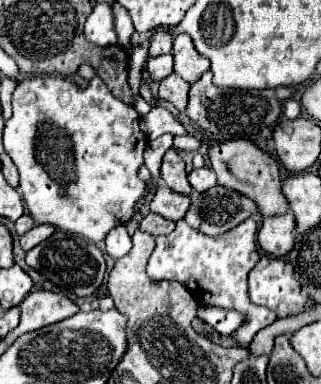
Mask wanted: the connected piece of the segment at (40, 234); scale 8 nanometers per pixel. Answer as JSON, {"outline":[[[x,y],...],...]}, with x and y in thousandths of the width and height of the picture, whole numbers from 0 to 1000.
{"outline":[[[112,586],[112,591],[100,591],[87,607],[75,607],[62,617],[62,638],[69,638],[75,654],[93,654],[118,633],[143,628],[168,602],[174,602],[174,591],[162,591],[162,586]]]}

